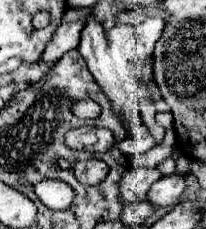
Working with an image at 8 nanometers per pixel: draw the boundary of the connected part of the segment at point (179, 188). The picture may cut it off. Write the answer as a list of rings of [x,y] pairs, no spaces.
[[[173,172],[169,176],[159,178],[149,192],[149,202],[153,202],[157,208],[165,208],[171,206],[175,202],[179,202],[181,194],[185,190],[185,174]]]

